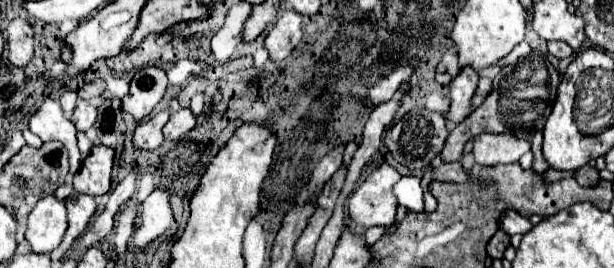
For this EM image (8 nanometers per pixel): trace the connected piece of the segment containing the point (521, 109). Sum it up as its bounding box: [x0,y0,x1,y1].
[440,61,560,163]

